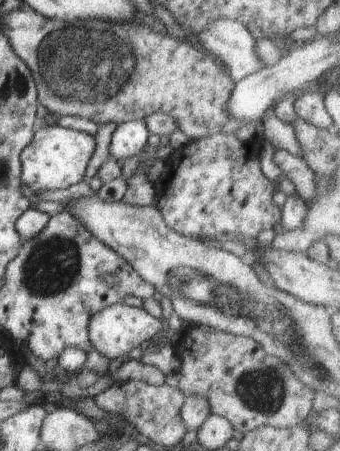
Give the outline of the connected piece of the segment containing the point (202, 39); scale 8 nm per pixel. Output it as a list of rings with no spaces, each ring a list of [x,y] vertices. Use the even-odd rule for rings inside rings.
[[[216,17],[211,20],[211,23],[205,29],[193,35],[193,40],[194,43],[200,42],[206,51],[217,58],[220,64],[228,70],[230,79],[235,84],[242,78],[264,67],[254,49],[255,39],[248,30],[242,28],[239,20]]]

